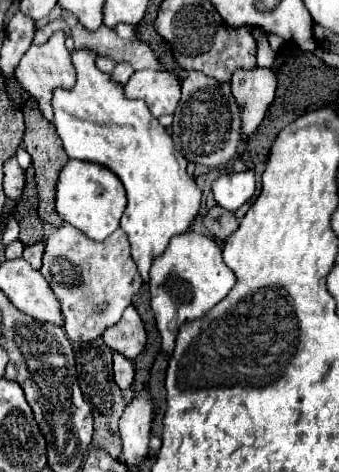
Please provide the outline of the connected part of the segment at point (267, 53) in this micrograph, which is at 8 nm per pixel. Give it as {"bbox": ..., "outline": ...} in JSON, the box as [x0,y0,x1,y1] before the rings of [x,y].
{"bbox":[255,30,275,68],"outline":[[[257,30],[255,36],[257,36],[257,64],[261,64],[263,68],[271,68],[273,60],[275,60],[275,52],[269,48],[265,32]]]}

